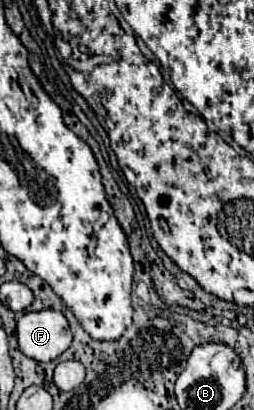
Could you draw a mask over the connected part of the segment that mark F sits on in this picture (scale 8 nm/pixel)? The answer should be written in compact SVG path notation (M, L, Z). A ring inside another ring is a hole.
M53 309L25 313L17 321L19 351L39 363L49 363L69 349L71 331L67 319Z

